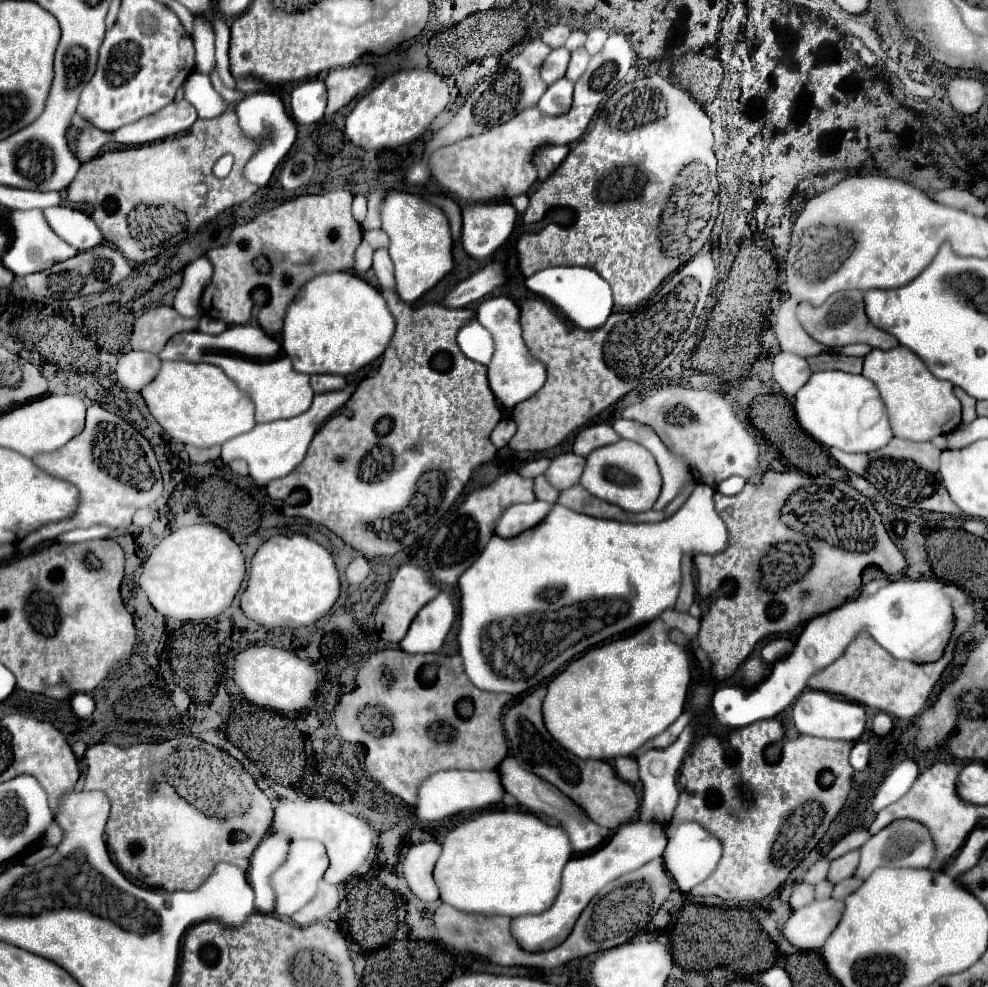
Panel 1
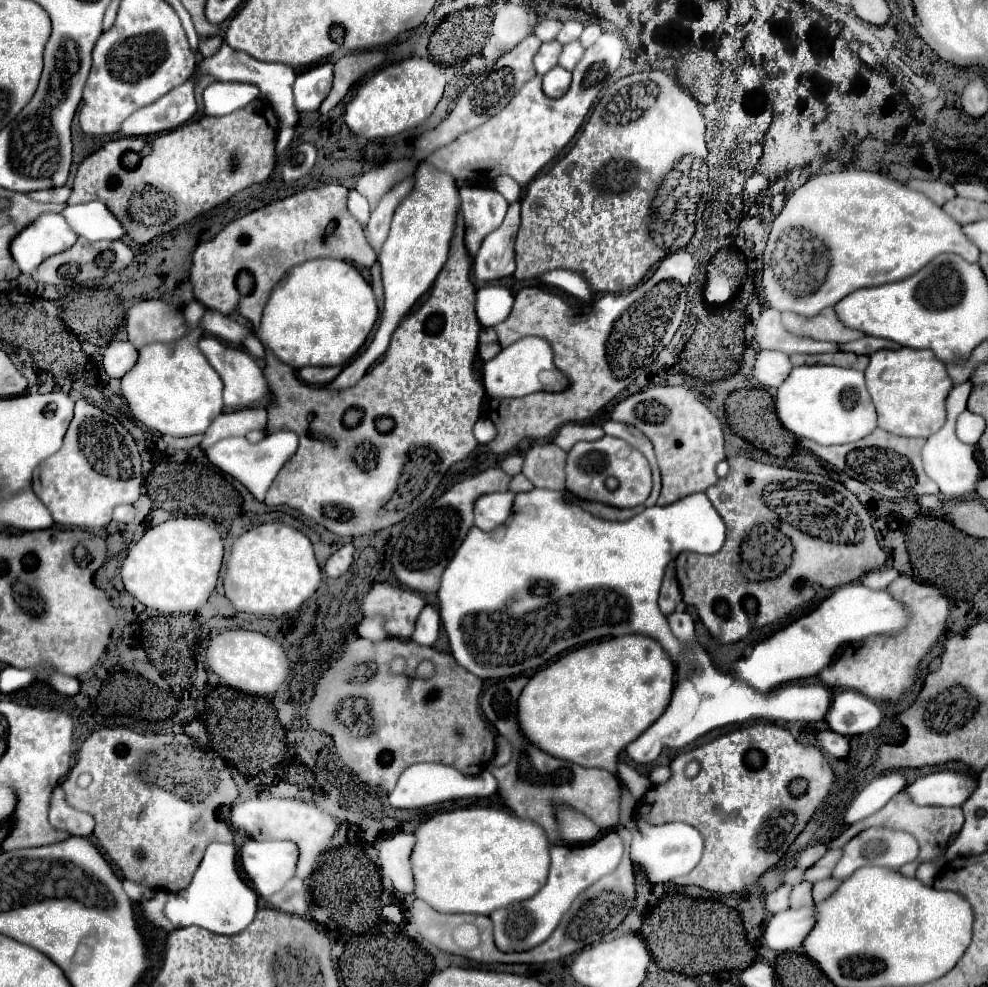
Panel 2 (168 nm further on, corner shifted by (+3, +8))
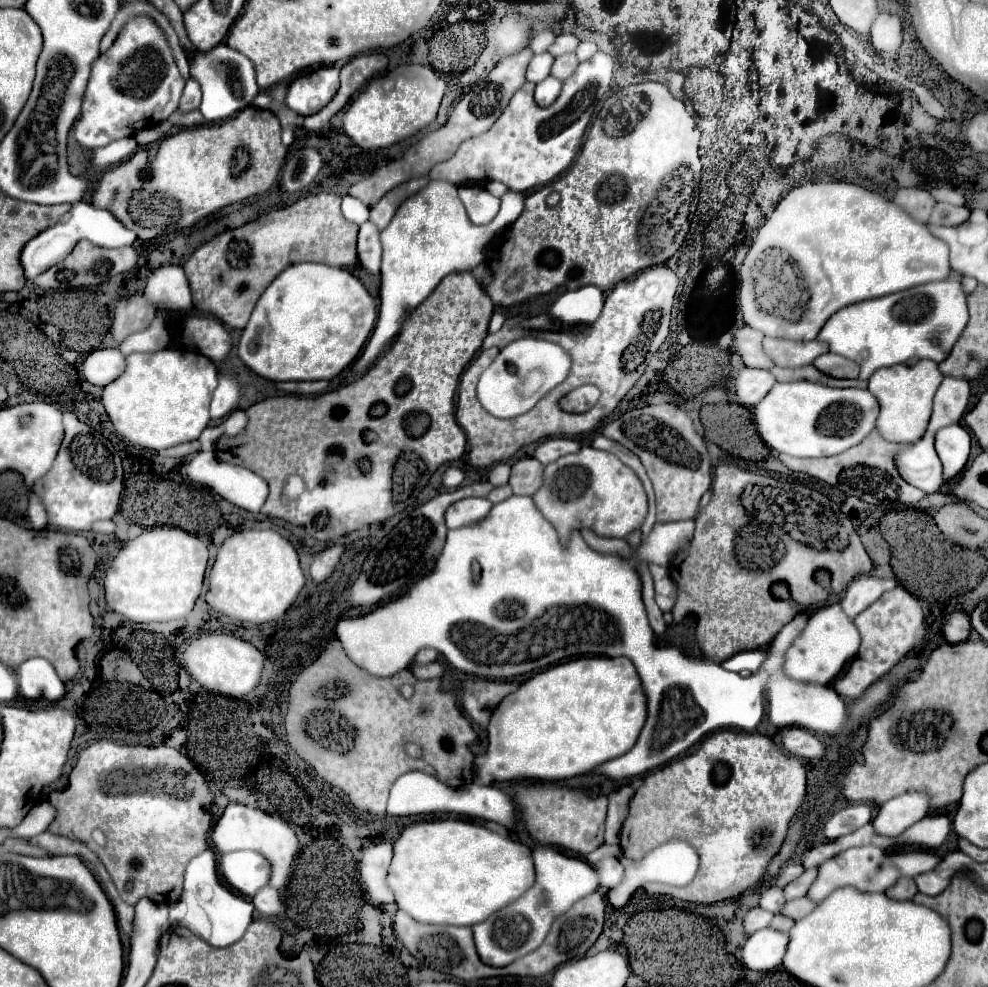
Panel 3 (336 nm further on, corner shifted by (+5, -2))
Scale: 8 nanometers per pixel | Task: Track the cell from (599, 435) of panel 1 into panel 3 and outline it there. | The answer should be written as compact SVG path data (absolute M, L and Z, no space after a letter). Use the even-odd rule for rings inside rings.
M556 437L556 439L546 439L544 443L540 443L534 451L534 457L538 457L538 461L542 461L544 465L560 459L562 455L580 451L580 441L576 439L568 439L568 437Z

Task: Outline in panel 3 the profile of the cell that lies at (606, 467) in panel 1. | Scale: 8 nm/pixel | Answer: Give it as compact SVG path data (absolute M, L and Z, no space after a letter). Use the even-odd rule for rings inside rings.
M590 445L546 465L544 487L534 493L534 501L542 515L556 525L562 541L566 541L574 529L592 529L604 537L624 539L644 523L648 513L646 491L638 475L616 455Z

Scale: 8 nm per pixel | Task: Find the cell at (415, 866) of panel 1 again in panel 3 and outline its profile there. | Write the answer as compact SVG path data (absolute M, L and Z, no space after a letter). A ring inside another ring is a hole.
M382 841L364 851L364 857L358 867L368 895L378 903L394 903L394 893L386 883L392 855L394 855L392 843Z

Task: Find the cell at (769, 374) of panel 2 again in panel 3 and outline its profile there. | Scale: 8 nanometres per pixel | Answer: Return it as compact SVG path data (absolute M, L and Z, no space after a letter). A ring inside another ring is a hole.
M742 369L736 379L736 395L738 401L746 407L760 403L768 391L774 387L776 377L768 369Z

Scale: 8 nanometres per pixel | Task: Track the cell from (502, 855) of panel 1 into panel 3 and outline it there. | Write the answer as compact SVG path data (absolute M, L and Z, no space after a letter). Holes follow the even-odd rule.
M462 819L420 821L408 825L394 843L394 859L388 875L398 909L406 911L420 923L432 925L476 925L486 921L492 913L520 899L534 885L534 881L536 873L532 851L524 843Z

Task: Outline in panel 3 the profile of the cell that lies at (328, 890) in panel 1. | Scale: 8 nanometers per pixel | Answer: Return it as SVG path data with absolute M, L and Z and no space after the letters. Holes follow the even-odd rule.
M264 887L264 891L260 891L252 899L252 903L260 915L280 915L282 911L286 911L284 899L282 899L280 891L274 887Z

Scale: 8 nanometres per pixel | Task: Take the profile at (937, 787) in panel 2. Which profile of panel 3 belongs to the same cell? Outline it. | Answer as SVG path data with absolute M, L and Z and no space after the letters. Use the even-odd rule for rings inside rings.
M912 791L886 801L872 823L880 835L896 837L926 815L930 815L930 795L924 791Z

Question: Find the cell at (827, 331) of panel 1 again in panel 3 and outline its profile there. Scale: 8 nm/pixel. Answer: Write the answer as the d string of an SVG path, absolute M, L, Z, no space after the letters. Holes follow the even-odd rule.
M764 339L764 351L774 359L778 367L802 367L810 365L818 355L828 351L828 345L814 341L792 341L792 339Z

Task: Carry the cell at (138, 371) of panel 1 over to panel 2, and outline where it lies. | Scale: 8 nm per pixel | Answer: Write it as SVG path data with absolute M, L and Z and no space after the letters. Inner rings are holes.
M110 341L102 355L102 365L108 377L120 379L128 373L138 359L138 351L128 341Z

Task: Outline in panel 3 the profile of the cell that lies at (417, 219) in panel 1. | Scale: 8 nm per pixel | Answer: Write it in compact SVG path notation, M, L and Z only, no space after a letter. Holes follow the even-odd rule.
M430 179L422 191L398 207L390 225L382 231L382 303L378 323L362 357L352 367L354 373L364 373L378 359L384 347L402 329L408 313L416 309L448 273L474 269L478 263L482 263L484 251L492 239L512 225L524 209L524 195L514 191L508 191L506 195L508 197L502 197L500 213L486 227L470 223L466 209L458 199L458 187L442 179Z

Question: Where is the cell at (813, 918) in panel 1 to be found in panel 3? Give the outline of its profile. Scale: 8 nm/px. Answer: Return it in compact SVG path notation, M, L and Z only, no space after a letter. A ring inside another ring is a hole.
M772 927L760 929L748 937L742 947L742 963L752 971L770 971L782 965L790 935L774 931Z

